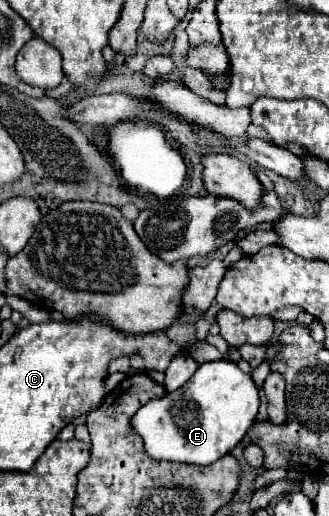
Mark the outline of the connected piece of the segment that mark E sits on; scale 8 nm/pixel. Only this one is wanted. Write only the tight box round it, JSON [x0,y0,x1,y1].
[133,359,259,465]

